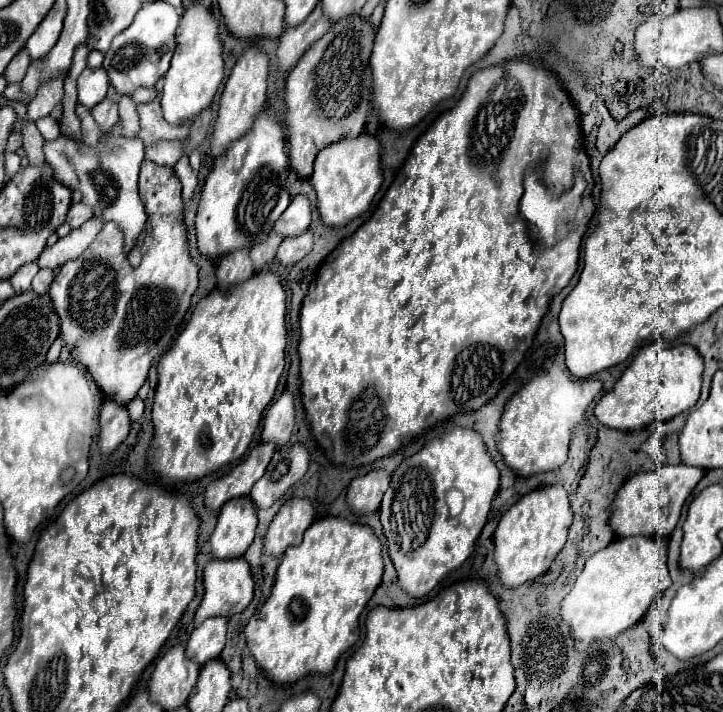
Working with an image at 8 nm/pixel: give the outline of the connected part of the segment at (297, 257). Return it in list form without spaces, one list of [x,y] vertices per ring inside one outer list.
[[[311,231],[303,233],[299,237],[287,237],[287,239],[283,239],[283,243],[277,251],[277,259],[283,265],[293,265],[293,263],[301,261],[311,251],[311,245],[313,245],[313,233]]]

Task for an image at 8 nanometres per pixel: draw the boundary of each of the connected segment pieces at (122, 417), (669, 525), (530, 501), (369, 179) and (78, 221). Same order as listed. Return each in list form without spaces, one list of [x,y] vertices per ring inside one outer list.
[[[107,399],[101,409],[101,433],[99,433],[99,451],[103,455],[113,453],[127,437],[131,429],[129,413],[123,405]]]
[[[661,465],[649,473],[637,473],[627,479],[615,495],[613,511],[609,517],[611,529],[617,537],[631,537],[631,535],[671,535],[685,501],[689,499],[695,485],[701,481],[705,471],[701,467],[691,465]]]
[[[561,485],[531,491],[529,495],[519,499],[513,507],[503,511],[493,535],[499,581],[505,587],[519,587],[543,575],[555,561],[557,553],[563,549],[571,521],[573,521],[571,505]]]
[[[361,133],[355,139],[341,139],[331,147],[319,151],[315,159],[315,171],[311,185],[317,191],[317,211],[327,227],[345,227],[351,219],[365,213],[379,191],[383,177],[379,169],[381,147],[379,141],[371,135]]]
[[[73,203],[69,213],[67,213],[67,223],[75,229],[75,227],[81,227],[85,221],[89,221],[93,217],[93,211],[91,207],[87,207],[85,203]]]

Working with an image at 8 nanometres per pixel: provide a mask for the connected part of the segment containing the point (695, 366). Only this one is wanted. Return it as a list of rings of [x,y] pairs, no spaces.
[[[661,339],[647,343],[639,349],[615,387],[599,399],[595,405],[595,417],[599,423],[619,431],[635,431],[653,421],[673,419],[695,407],[701,393],[701,373],[703,359],[691,345],[667,347]]]

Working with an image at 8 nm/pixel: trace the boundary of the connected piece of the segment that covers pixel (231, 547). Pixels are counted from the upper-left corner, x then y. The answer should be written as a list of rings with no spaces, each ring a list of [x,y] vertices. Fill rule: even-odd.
[[[249,497],[231,499],[225,503],[215,531],[209,537],[211,553],[215,559],[237,559],[243,557],[247,547],[253,543],[257,529],[257,509]]]

